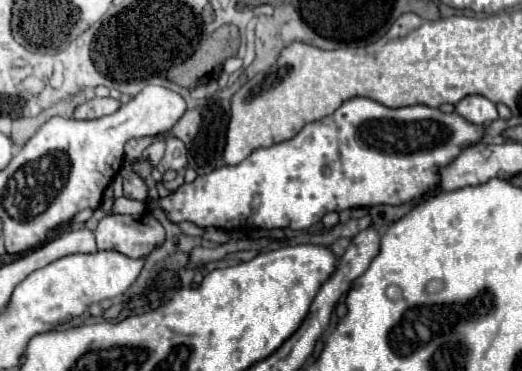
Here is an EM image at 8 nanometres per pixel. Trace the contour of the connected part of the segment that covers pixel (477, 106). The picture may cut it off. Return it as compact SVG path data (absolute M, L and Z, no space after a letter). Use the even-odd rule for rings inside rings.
M472 94L462 98L456 104L456 112L460 116L464 116L466 120L470 120L472 124L490 124L494 120L498 120L498 112L496 112L496 104L490 102L484 96Z

